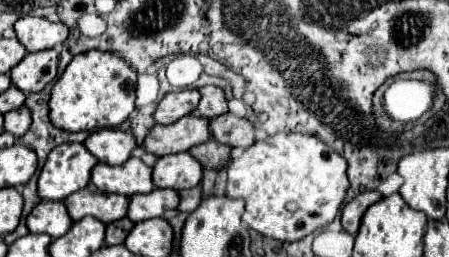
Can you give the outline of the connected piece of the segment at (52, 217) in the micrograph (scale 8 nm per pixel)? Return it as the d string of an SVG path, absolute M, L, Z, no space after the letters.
M42 200L26 218L26 226L30 232L48 234L50 238L60 238L72 226L72 220L66 212L64 202Z

